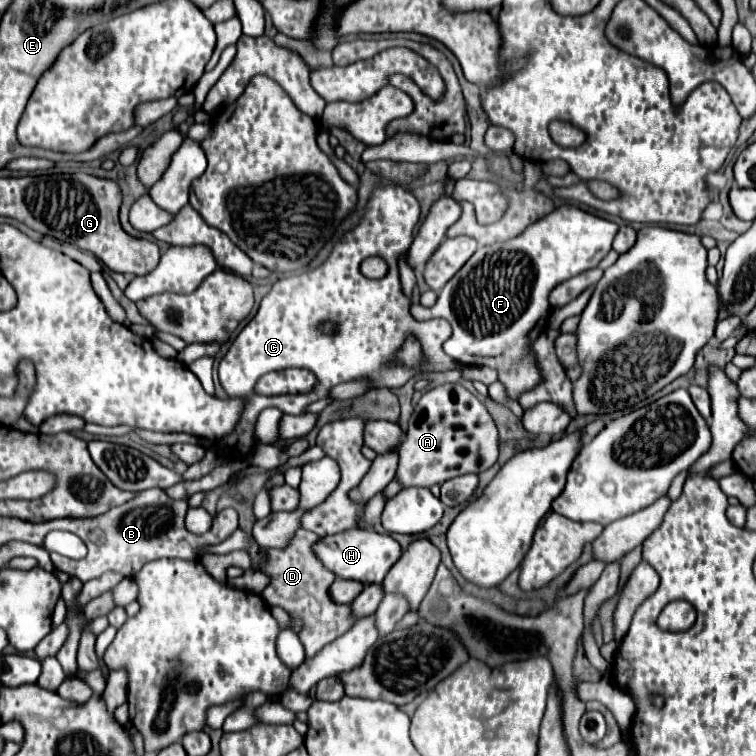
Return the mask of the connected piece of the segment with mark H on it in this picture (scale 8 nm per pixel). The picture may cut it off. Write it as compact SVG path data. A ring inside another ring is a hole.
M344 530L340 534L334 536L326 536L322 538L316 546L314 546L316 556L322 560L322 564L332 570L338 578L348 578L348 580L358 580L364 586L368 584L382 584L384 576L388 574L388 570L398 562L398 558L402 556L402 548L400 544L388 536L388 534L378 534L374 530Z

